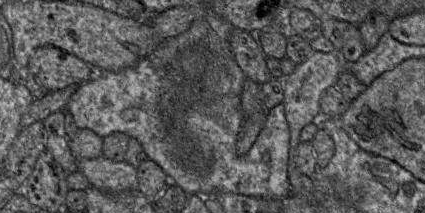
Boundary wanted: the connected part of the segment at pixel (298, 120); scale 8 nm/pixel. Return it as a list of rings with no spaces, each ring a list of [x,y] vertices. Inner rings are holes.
[[[339,51],[333,53],[314,52],[309,60],[297,66],[295,72],[284,78],[284,100],[282,104],[290,130],[290,148],[295,149],[300,143],[302,129],[311,123],[319,123],[323,118],[320,113],[319,100],[321,95],[329,88],[334,87],[344,72],[345,62]]]

